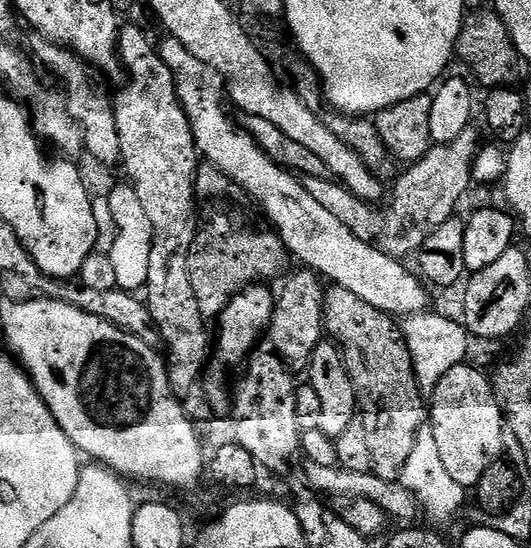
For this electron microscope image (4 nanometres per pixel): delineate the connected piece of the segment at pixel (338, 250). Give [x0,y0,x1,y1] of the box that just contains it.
[158,36,429,318]

